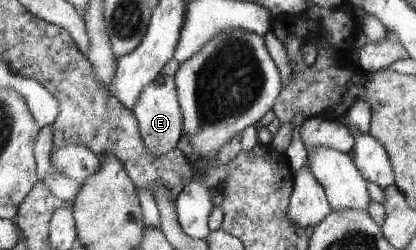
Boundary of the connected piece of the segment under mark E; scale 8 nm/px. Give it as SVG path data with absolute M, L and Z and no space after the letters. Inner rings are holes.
M175 58L170 60L162 71L158 74L158 77L154 78L142 89L138 101L136 101L136 107L132 109L132 113L136 118L138 124L138 131L140 137L144 141L144 145L148 147L148 151L152 153L152 157L159 158L160 155L172 151L176 148L182 137L182 112L178 103L178 97L176 97L176 86L174 83L174 75L178 71L178 61Z

